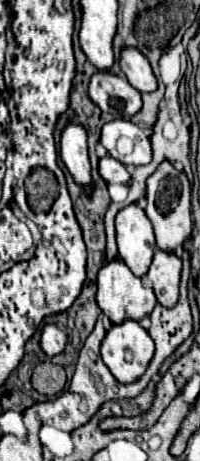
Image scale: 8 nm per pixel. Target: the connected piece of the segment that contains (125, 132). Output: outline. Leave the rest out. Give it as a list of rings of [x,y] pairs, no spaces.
[[[114,119],[102,127],[100,143],[108,155],[128,167],[146,165],[152,159],[150,139],[128,119]]]

